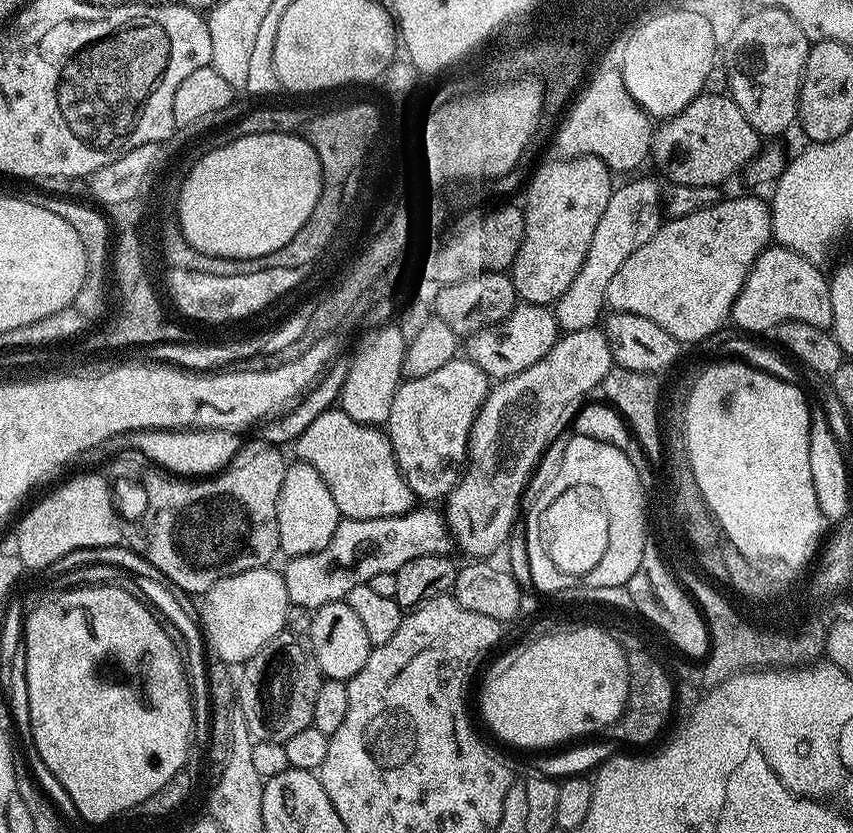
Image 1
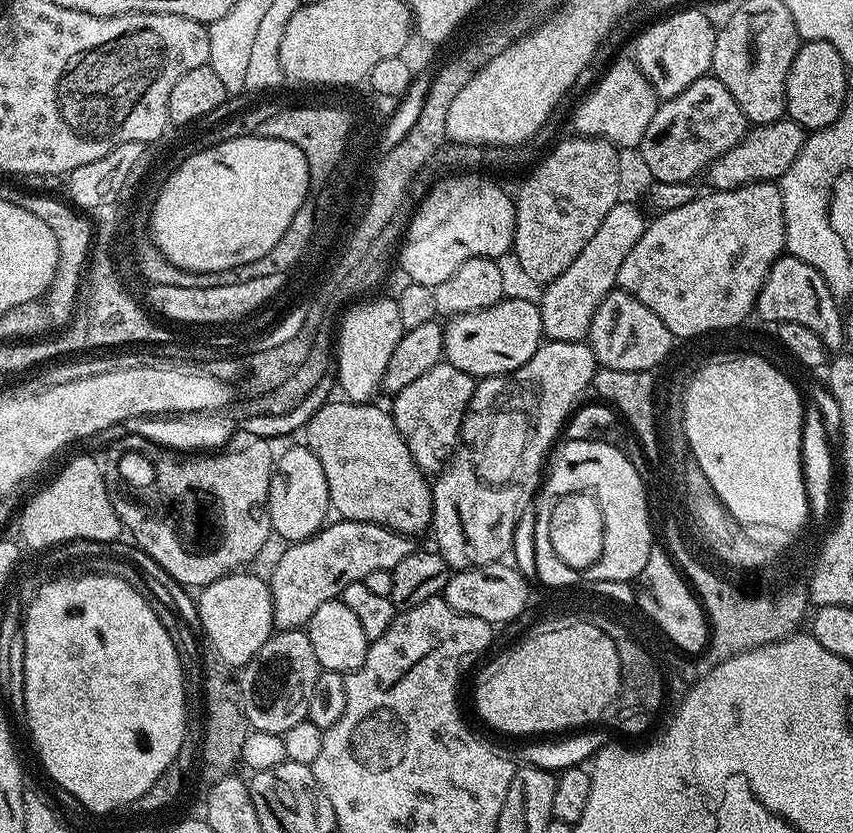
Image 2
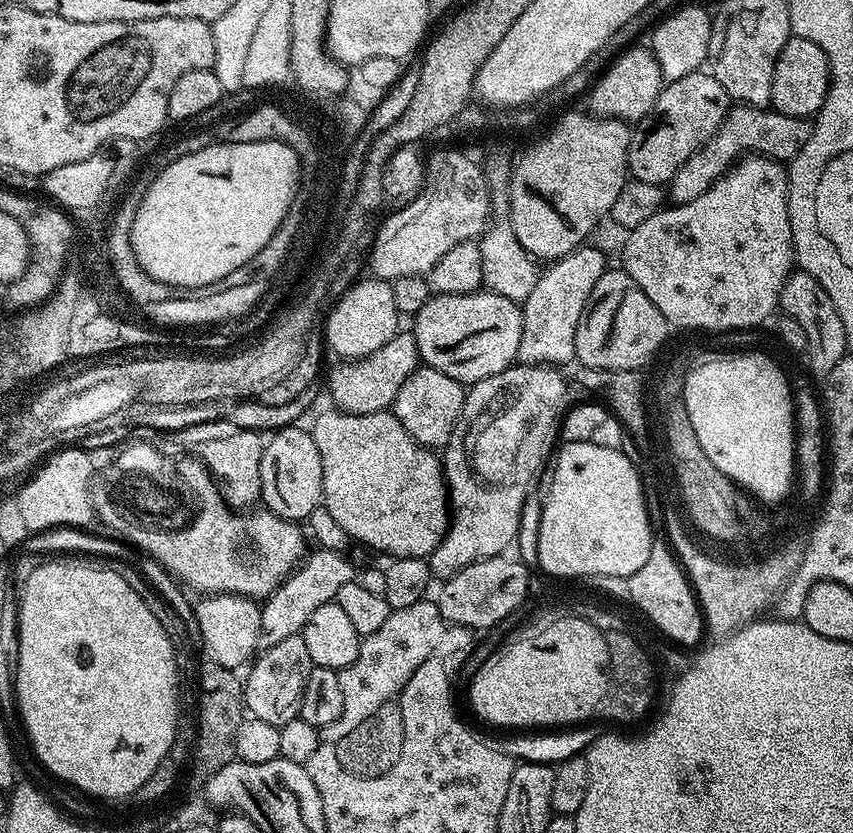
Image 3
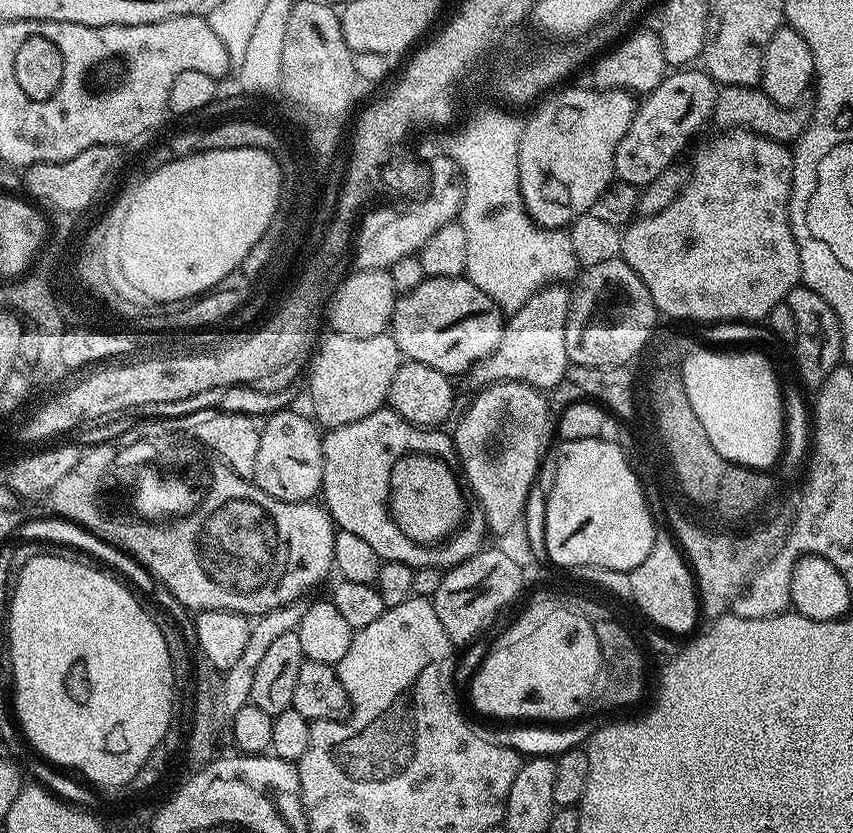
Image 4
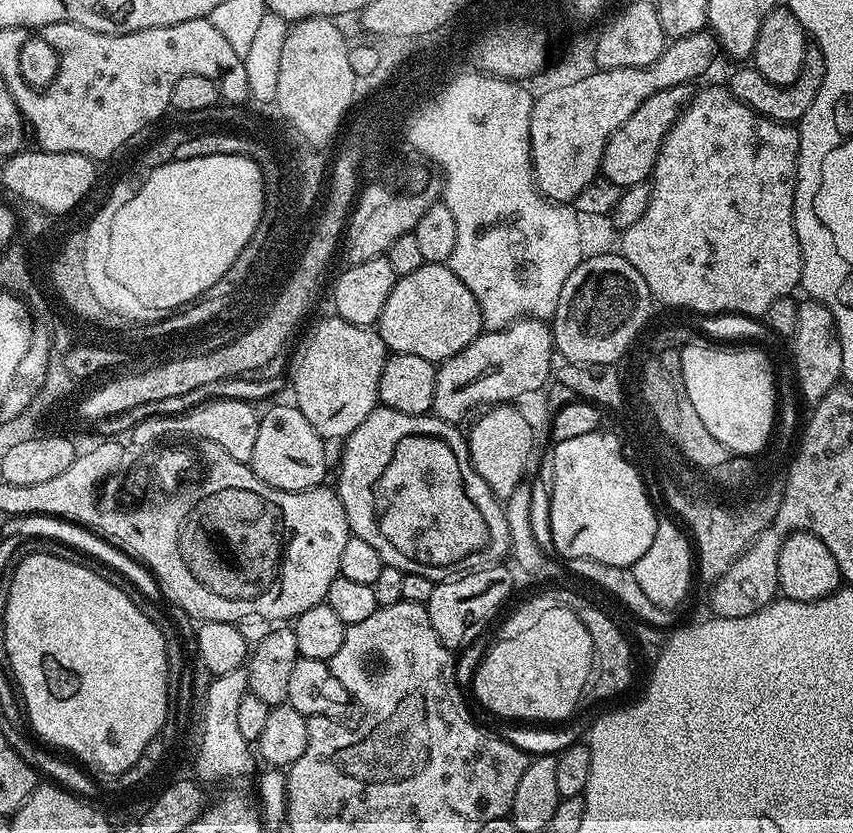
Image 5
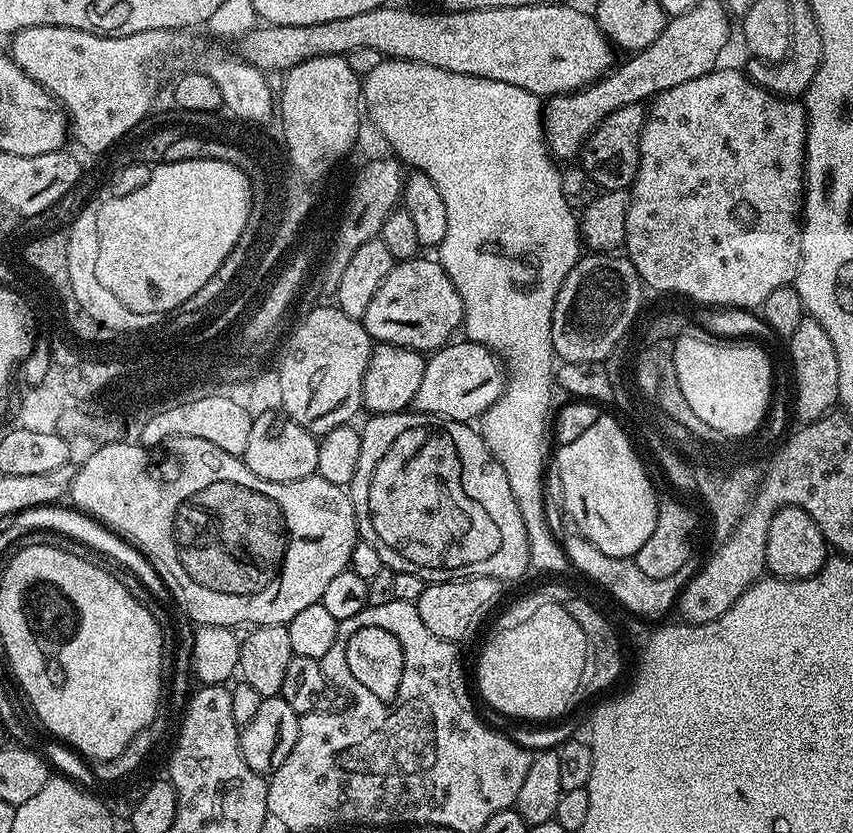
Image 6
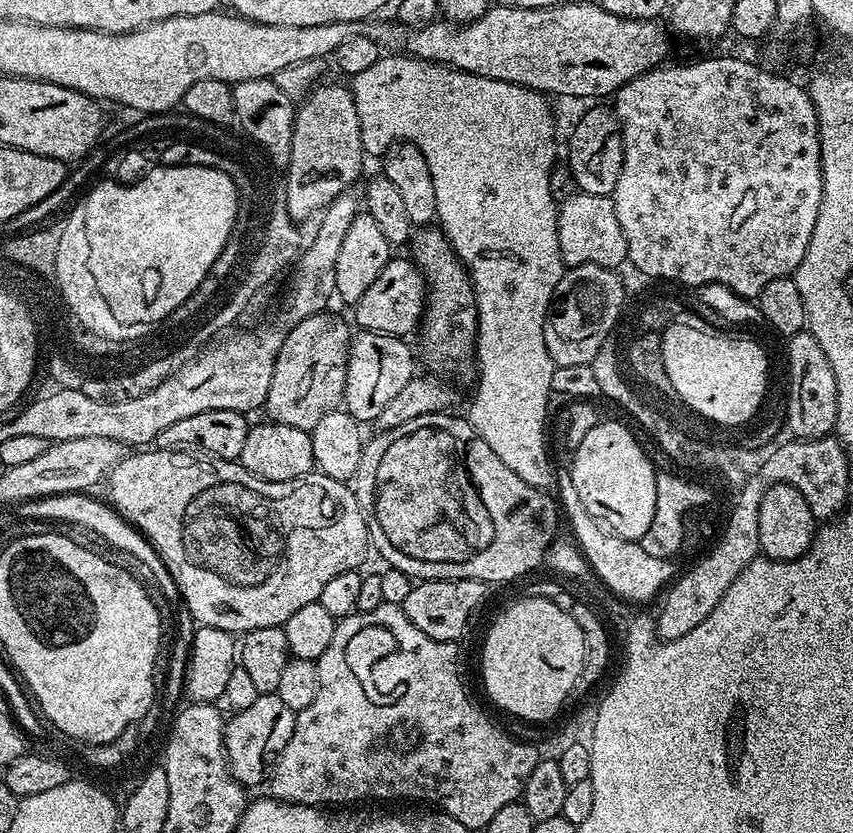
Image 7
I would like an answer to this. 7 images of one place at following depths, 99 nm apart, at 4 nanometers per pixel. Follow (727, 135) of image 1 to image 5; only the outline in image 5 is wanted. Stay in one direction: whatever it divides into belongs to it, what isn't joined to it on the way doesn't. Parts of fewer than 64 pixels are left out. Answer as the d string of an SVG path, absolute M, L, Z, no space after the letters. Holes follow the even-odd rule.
M692 84L674 86L670 90L658 90L658 94L650 94L650 98L646 98L646 102L642 102L642 106L638 106L638 110L634 110L634 114L630 114L630 118L626 118L626 122L622 122L618 130L614 130L610 142L606 144L600 163L603 179L614 182L622 190L645 183L651 177L666 134L676 125L676 119L692 101L693 95Z

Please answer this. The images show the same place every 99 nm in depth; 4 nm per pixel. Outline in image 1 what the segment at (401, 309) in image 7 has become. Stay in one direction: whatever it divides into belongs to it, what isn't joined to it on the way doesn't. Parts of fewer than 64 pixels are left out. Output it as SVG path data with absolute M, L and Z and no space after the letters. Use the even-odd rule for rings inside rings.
M521 303L503 324L475 333L471 337L470 359L493 381L499 382L546 358L546 354L550 354L550 350L561 335L560 323L556 320L555 311L551 307Z

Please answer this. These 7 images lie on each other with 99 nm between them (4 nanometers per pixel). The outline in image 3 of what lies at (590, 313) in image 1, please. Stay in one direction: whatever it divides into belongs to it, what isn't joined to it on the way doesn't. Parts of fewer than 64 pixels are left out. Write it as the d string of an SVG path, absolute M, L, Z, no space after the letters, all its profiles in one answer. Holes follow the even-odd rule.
M581 246L568 256L551 261L541 271L534 290L522 302L522 342L519 359L526 364L551 364L565 366L576 360L574 338L578 322L588 307L588 299L594 290L594 282L606 271L604 256L596 248ZM548 268L548 269L547 269Z

